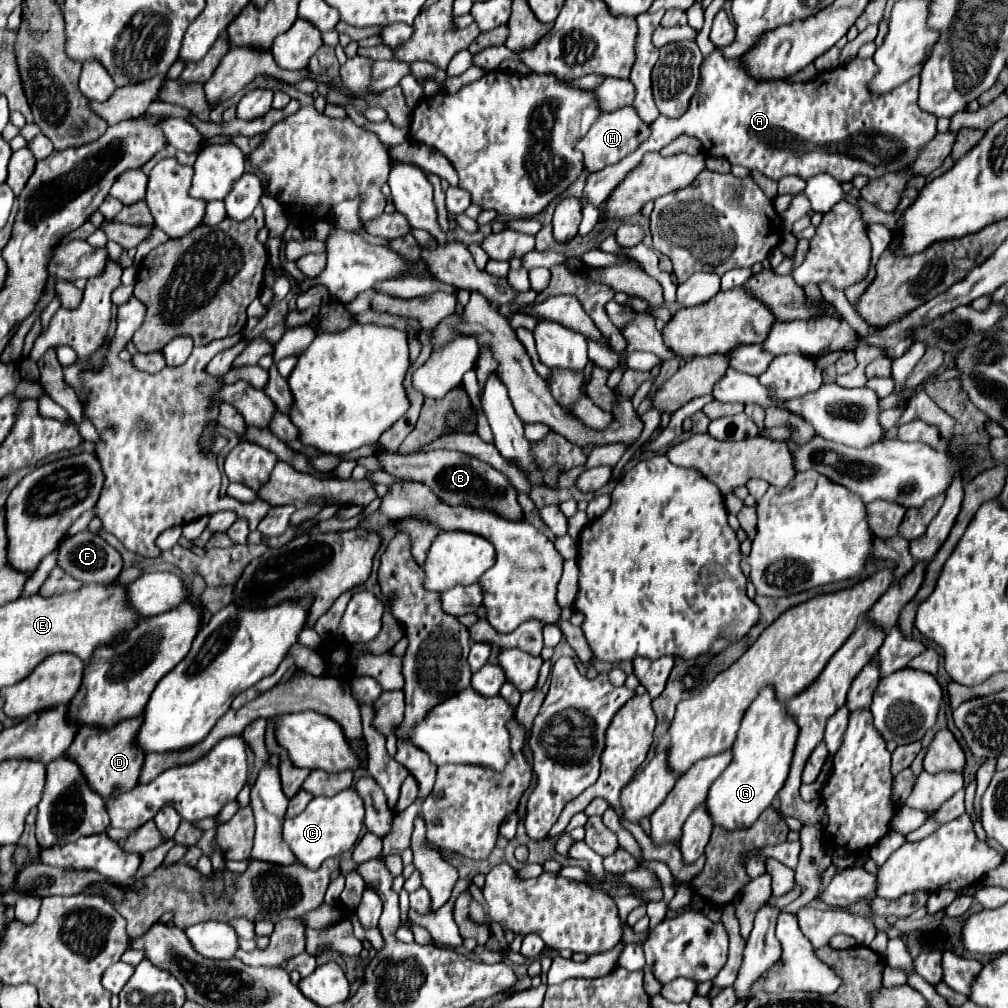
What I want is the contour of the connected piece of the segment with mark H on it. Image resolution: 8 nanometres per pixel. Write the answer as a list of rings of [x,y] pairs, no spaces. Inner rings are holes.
[[[622,107],[618,111],[600,115],[590,131],[576,143],[576,147],[584,153],[584,167],[588,169],[588,173],[596,173],[608,165],[618,163],[618,159],[624,159],[630,151],[634,151],[634,147],[638,147],[638,143],[642,143],[642,139],[646,139],[648,133],[648,125],[642,127],[638,113],[632,107]]]

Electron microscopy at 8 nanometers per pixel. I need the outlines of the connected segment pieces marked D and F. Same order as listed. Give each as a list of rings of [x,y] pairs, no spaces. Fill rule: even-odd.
[[[142,715],[132,717],[132,719],[124,719],[110,729],[96,727],[96,725],[84,725],[78,731],[78,735],[74,737],[74,743],[70,745],[70,749],[66,751],[66,757],[80,765],[90,787],[96,793],[100,793],[104,799],[110,797],[114,793],[114,789],[128,791],[134,785],[138,785],[140,771],[142,771],[144,757],[146,757],[144,751],[134,741],[138,737],[140,727],[142,727]]]
[[[82,531],[60,547],[58,565],[82,583],[112,583],[122,571],[122,557],[98,533]]]

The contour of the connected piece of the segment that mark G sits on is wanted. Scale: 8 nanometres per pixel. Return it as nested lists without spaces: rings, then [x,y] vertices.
[[[764,687],[748,707],[732,745],[734,759],[708,791],[706,807],[714,825],[726,827],[728,831],[750,827],[784,787],[798,739],[798,725],[786,711],[786,703],[778,701],[772,687]]]

